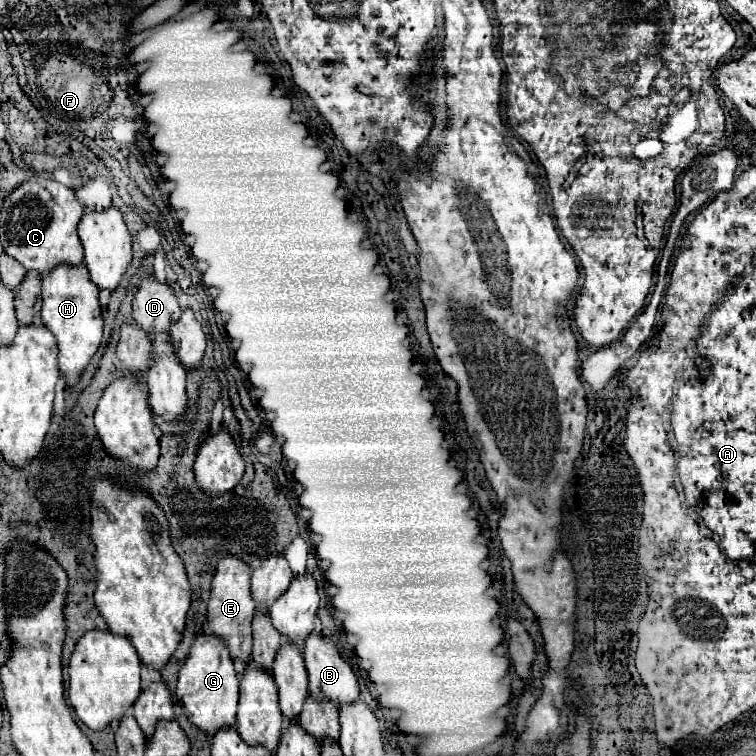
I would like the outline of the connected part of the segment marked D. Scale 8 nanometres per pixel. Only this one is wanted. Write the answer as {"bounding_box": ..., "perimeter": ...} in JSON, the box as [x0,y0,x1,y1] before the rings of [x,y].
{"bounding_box":[133,275,181,335],"perimeter":[[[147,275],[133,297],[133,319],[149,335],[155,331],[169,331],[169,323],[181,315],[177,295],[169,283]]]}

